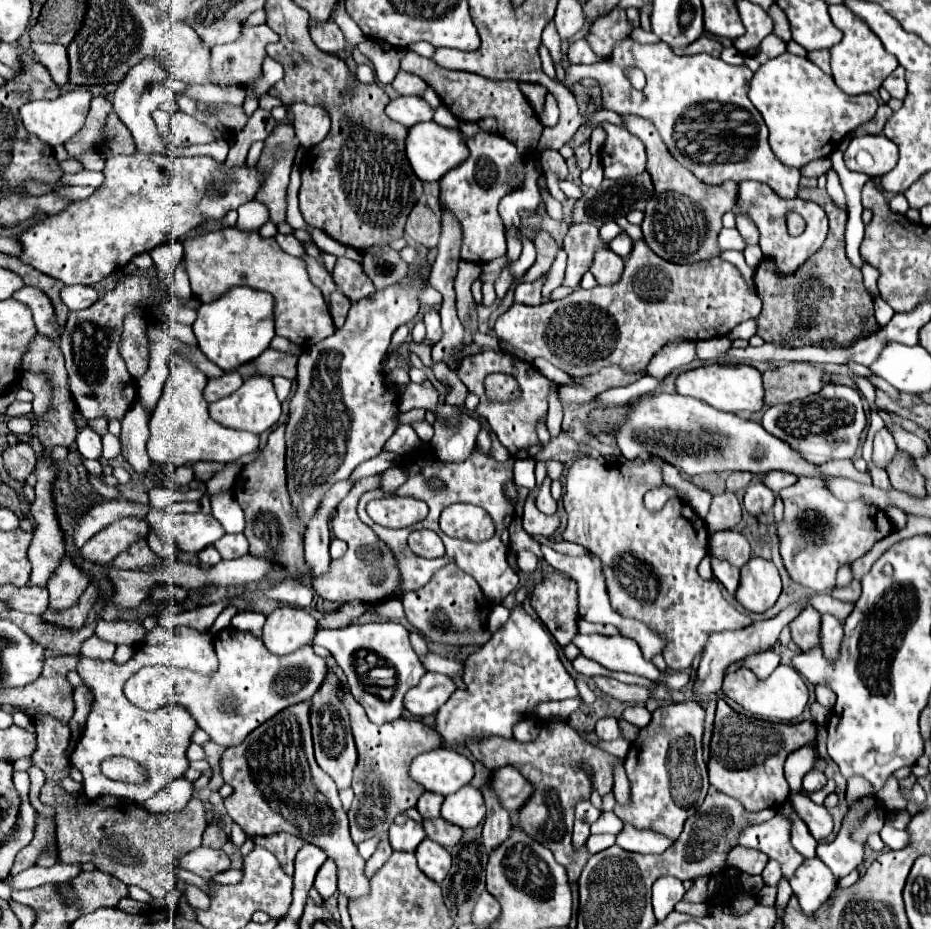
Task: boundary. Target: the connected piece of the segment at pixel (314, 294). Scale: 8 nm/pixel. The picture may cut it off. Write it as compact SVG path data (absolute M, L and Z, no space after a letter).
M216 229L198 237L184 239L186 273L190 277L192 293L210 303L226 293L232 285L248 285L252 289L268 291L276 299L276 335L290 339L300 347L312 347L336 331L332 315L320 289L308 279L304 261L288 255L276 239L262 239L256 231Z

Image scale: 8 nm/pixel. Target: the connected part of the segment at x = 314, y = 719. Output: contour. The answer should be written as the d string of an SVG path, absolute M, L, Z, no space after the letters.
M328 669L328 675L320 685L320 691L312 695L310 725L312 725L314 753L316 753L318 765L322 767L322 771L326 771L334 779L338 789L346 789L352 783L352 773L354 773L358 755L356 755L356 743L352 739L352 727L348 723L348 709L344 707L344 703L340 703L340 695L336 695L336 683L340 683L340 679L332 669Z

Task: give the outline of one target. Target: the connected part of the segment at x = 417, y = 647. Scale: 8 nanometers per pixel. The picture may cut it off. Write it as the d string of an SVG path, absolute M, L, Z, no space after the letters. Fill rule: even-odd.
M412 631L412 633L410 633L410 641L412 641L412 647L414 647L414 651L416 651L418 657L428 655L428 647L426 647L426 641L424 641L422 635L418 635L416 631Z

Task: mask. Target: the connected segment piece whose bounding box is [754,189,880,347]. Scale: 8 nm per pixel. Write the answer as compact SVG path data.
M800 189L800 193L806 193L808 201L818 203L826 211L830 219L830 231L824 245L790 275L780 273L774 259L764 257L760 261L756 267L754 285L764 307L756 319L756 333L766 343L790 347L818 345L822 341L852 345L858 337L876 331L880 325L874 317L872 297L862 285L862 273L850 265L844 253L844 231L848 215L846 211L838 209L822 189Z

